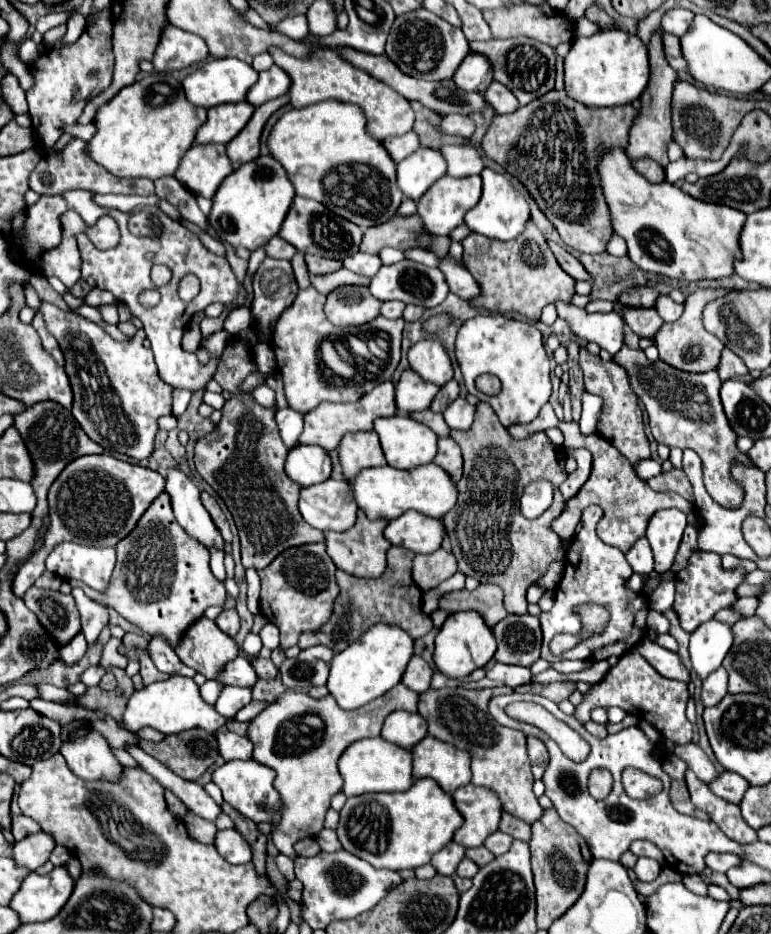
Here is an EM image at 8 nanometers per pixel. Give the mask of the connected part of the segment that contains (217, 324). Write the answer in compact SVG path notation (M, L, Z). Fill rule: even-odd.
M224 310L224 314L222 314L220 318L214 318L214 320L210 320L210 318L204 318L204 320L200 322L202 340L206 340L206 338L208 338L208 336L212 336L214 332L220 332L220 330L222 330L222 324L224 324L224 318L226 318L226 314L228 314L228 310Z

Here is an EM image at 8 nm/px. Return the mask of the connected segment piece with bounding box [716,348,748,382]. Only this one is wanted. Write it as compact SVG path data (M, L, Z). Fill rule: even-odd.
M724 348L720 364L716 366L716 372L718 372L720 380L726 382L726 380L730 380L734 376L746 376L748 368L746 368L746 364L734 352L730 352L728 348Z

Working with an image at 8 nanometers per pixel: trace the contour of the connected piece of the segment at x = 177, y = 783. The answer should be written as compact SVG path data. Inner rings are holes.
M130 746L128 752L140 762L142 770L146 770L156 780L160 780L160 784L164 788L172 790L200 818L206 818L206 820L216 820L218 818L218 814L222 812L220 806L206 794L206 790L200 784L188 782L188 780L178 780L178 776L172 776L170 770L164 764L158 764L158 760L154 760L146 752L142 752L138 746Z

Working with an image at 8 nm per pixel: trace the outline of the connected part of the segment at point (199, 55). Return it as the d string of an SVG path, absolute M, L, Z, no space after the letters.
M166 22L152 64L154 70L158 72L172 72L172 70L182 70L194 62L200 62L206 56L208 48L202 38L188 34L178 26Z

